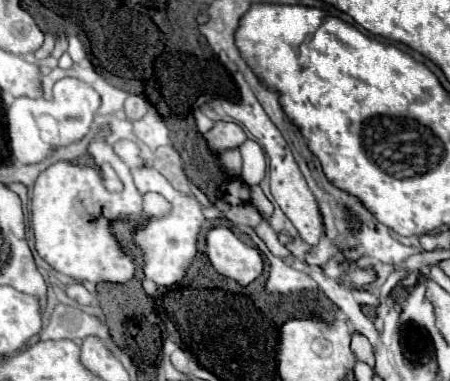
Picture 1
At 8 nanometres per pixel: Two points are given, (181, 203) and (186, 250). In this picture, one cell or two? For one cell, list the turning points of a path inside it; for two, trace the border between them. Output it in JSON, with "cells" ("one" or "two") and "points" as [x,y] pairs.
{"cells":"one","points":[[182,227]]}

